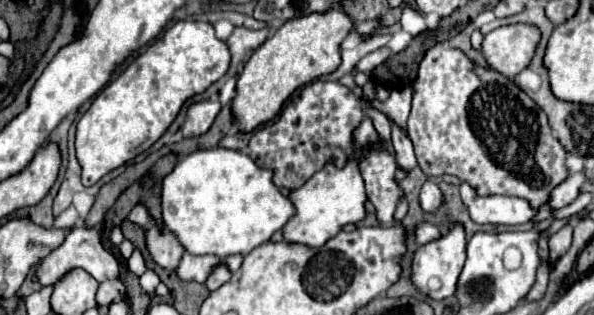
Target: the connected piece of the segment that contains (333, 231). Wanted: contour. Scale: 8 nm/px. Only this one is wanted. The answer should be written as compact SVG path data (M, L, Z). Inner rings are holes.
M363 119L353 133L353 155L347 159L347 163L343 167L337 167L335 161L331 159L319 173L315 173L307 183L303 183L299 189L289 191L289 201L295 205L295 215L285 223L283 231L283 239L287 243L301 243L307 245L311 249L323 247L331 237L335 237L345 225L349 223L359 223L365 219L367 209L367 191L365 191L365 181L359 173L359 161L363 161L363 157L369 151L369 145L377 145L379 143L379 133L373 127L371 119Z

